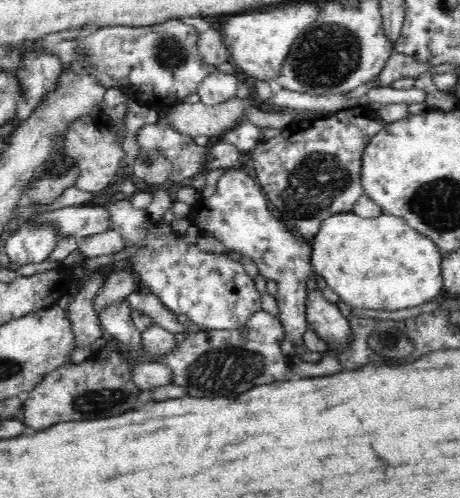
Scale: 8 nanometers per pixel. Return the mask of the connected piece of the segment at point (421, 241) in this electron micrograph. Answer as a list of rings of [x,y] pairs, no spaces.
[[[352,212],[330,216],[326,222],[322,222],[322,228],[310,246],[314,248],[312,266],[316,276],[322,276],[324,282],[328,282],[328,286],[340,296],[340,302],[350,306],[372,310],[402,310],[444,298],[442,250],[434,240],[420,234],[398,216],[382,214],[376,218],[362,218]]]

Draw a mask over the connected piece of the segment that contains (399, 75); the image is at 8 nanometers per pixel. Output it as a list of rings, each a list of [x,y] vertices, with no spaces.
[[[392,54],[390,62],[386,64],[386,68],[380,72],[378,78],[374,78],[374,86],[392,86],[394,80],[402,80],[402,78],[416,78],[422,74],[422,72],[434,72],[432,64],[428,62],[420,62],[412,56],[406,56],[406,54]]]

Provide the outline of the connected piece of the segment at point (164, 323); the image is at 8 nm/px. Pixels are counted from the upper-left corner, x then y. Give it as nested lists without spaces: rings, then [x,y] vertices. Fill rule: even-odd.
[[[138,290],[134,294],[128,294],[126,300],[132,302],[134,310],[140,310],[146,316],[150,316],[158,326],[162,326],[162,328],[166,328],[166,330],[170,330],[174,334],[180,334],[180,332],[186,334],[186,326],[176,320],[178,314],[168,310],[168,306],[160,300],[160,296],[150,294],[146,290]]]

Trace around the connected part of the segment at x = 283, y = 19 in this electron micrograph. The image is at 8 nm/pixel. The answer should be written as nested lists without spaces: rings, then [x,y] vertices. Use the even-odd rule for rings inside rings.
[[[298,2],[288,4],[284,8],[274,8],[266,12],[254,12],[254,14],[238,14],[232,16],[224,28],[224,44],[230,52],[230,62],[240,66],[248,76],[254,76],[256,80],[274,82],[282,76],[286,58],[290,54],[290,48],[298,40],[298,36],[308,28],[308,24],[316,22],[318,8],[310,2]]]

